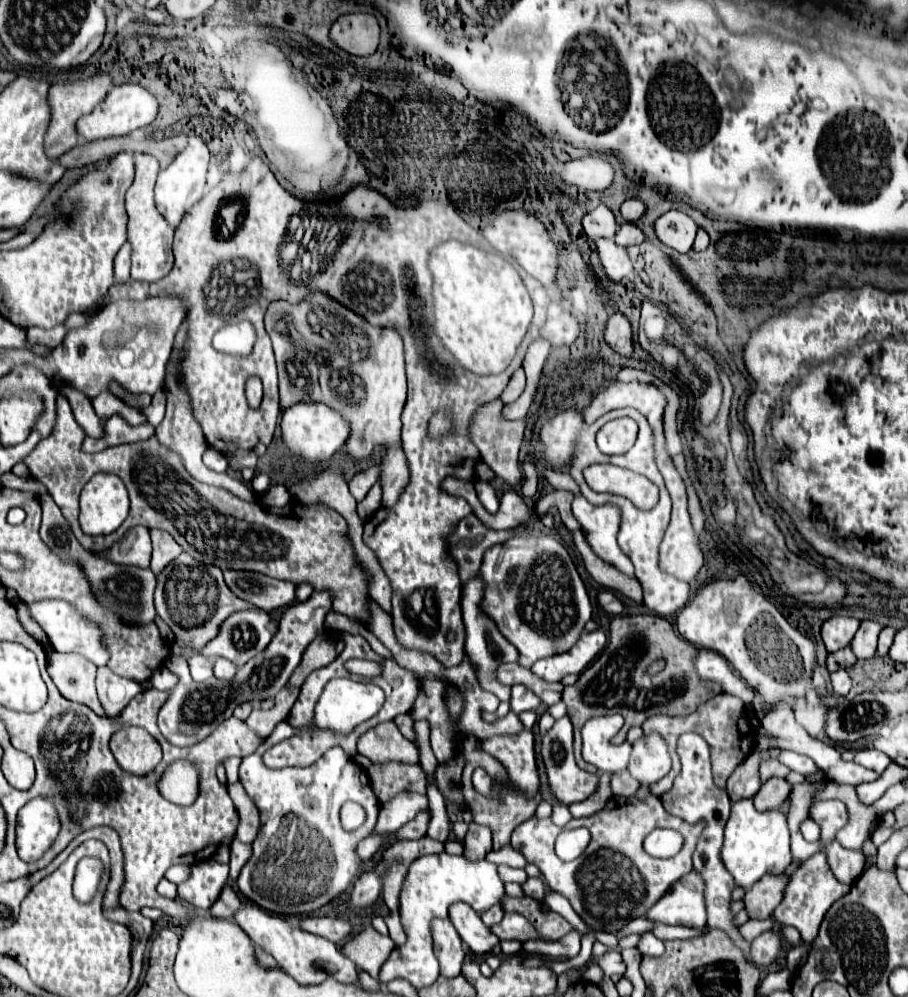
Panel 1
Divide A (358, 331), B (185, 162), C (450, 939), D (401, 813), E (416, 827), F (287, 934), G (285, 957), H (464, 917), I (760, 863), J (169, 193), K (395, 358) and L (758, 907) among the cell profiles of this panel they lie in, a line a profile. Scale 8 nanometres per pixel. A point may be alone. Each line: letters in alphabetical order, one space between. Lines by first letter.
A K
B J
C
D
E
F G
H
I
L

